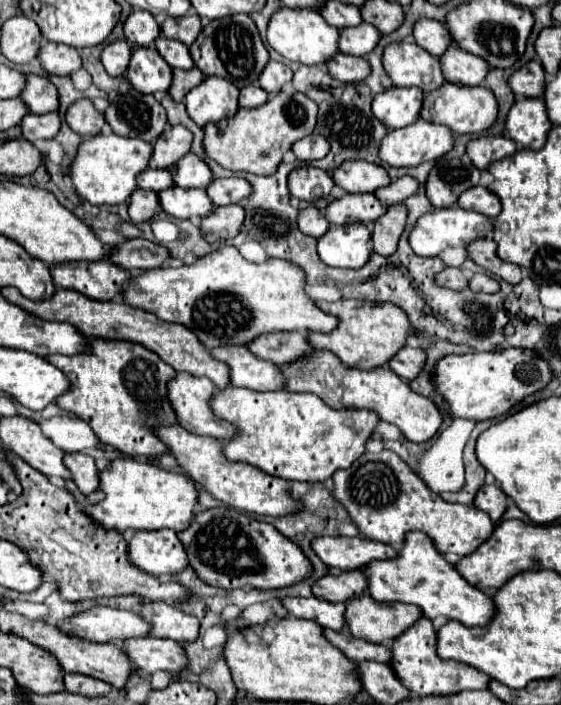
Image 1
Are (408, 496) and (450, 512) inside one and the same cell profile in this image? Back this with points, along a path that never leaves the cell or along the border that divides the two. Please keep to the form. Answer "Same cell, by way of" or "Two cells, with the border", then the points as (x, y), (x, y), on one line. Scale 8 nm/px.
Same cell, by way of (420, 508), (425, 521)

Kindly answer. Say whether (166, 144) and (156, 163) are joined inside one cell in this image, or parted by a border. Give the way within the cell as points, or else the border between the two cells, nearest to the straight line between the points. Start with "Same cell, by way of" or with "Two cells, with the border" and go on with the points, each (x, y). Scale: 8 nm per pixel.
Same cell, by way of (158, 153)

